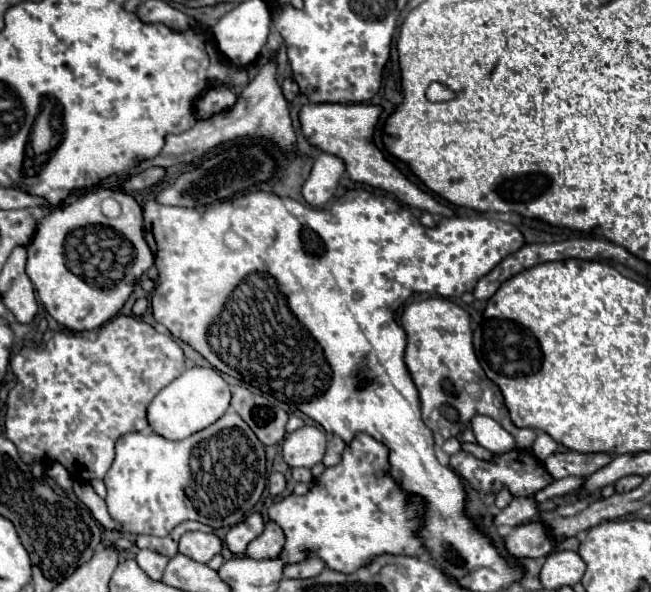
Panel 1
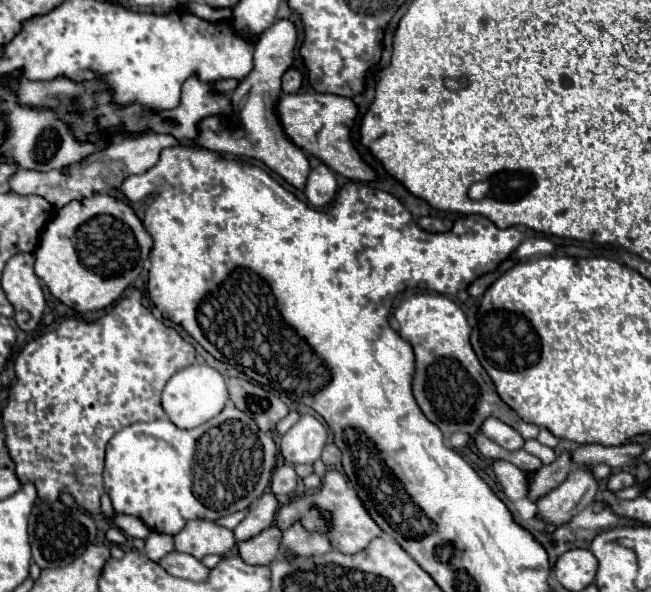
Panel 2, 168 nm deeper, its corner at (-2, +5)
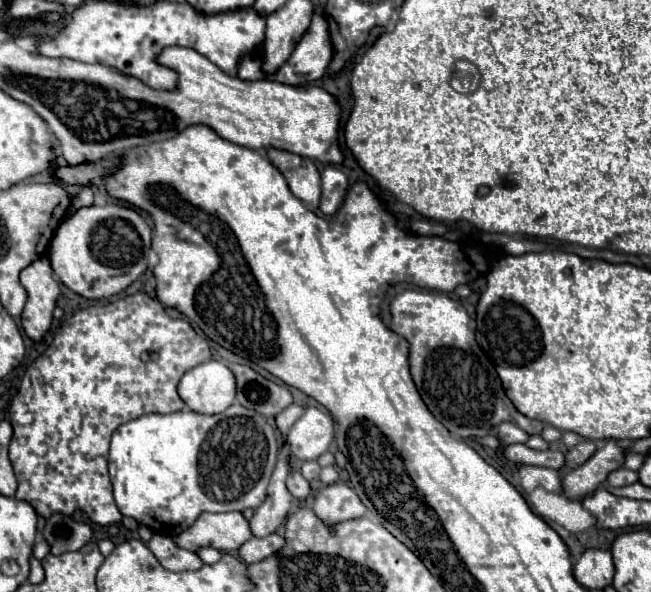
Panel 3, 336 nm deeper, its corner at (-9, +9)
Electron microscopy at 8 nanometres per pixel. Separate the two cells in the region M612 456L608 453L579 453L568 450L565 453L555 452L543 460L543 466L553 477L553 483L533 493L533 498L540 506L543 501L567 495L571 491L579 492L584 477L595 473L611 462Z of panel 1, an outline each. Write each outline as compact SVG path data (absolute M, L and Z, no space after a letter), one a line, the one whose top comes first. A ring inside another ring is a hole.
M568 450L555 452L543 460L543 466L554 480L565 477L587 477L611 462L608 453L579 453Z
M565 477L564 479L553 480L551 485L537 490L532 497L540 506L543 506L543 501L547 501L547 499L567 495L571 491L579 492L583 480L583 477Z

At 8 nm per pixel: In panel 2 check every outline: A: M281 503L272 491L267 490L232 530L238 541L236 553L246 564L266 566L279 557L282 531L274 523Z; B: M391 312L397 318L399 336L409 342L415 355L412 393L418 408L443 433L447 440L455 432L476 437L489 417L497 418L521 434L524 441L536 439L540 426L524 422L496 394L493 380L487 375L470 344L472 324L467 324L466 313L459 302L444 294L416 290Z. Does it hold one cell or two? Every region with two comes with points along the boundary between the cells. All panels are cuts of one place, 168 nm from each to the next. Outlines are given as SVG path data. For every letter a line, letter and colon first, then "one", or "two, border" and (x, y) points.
A: two, border (274, 525), (270, 525), (255, 535), (238, 542)
B: one

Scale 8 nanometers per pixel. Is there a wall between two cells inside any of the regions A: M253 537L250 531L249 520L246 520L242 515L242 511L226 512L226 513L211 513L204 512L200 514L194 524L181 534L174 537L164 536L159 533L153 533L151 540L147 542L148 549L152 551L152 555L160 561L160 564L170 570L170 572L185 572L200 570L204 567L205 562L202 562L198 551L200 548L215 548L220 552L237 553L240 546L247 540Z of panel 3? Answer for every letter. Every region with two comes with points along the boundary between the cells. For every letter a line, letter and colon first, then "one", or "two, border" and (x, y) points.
A: two, border (173, 537), (173, 541), (176, 544), (197, 553)

